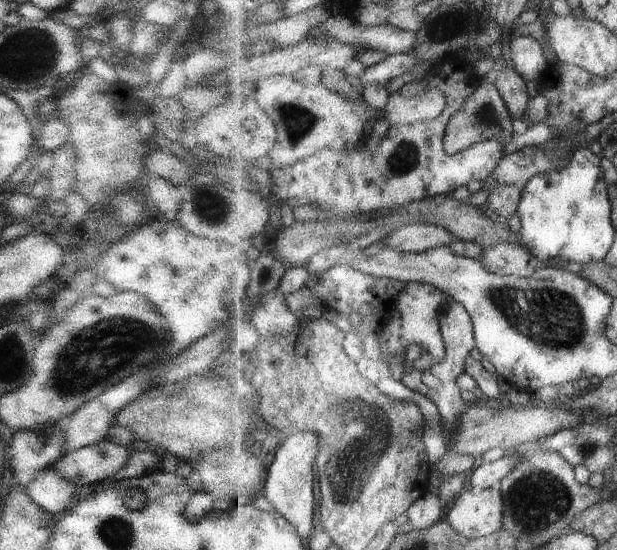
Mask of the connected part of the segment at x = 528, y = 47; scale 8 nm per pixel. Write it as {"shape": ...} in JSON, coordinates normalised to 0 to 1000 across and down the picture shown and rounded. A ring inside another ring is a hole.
{"shape":[[[864,58],[833,67],[827,76],[823,102],[830,107],[833,127],[854,149],[877,142],[890,124],[883,87]]]}

